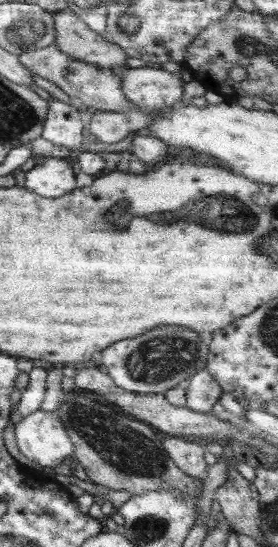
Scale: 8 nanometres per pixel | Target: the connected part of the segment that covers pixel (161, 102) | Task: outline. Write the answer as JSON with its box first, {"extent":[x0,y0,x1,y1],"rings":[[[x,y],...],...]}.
{"extent":[122,67,185,112],"rings":[[[152,67],[127,68],[122,75],[124,79],[123,89],[129,101],[139,105],[144,112],[168,109],[182,100],[185,81],[181,76],[168,70]]]}

